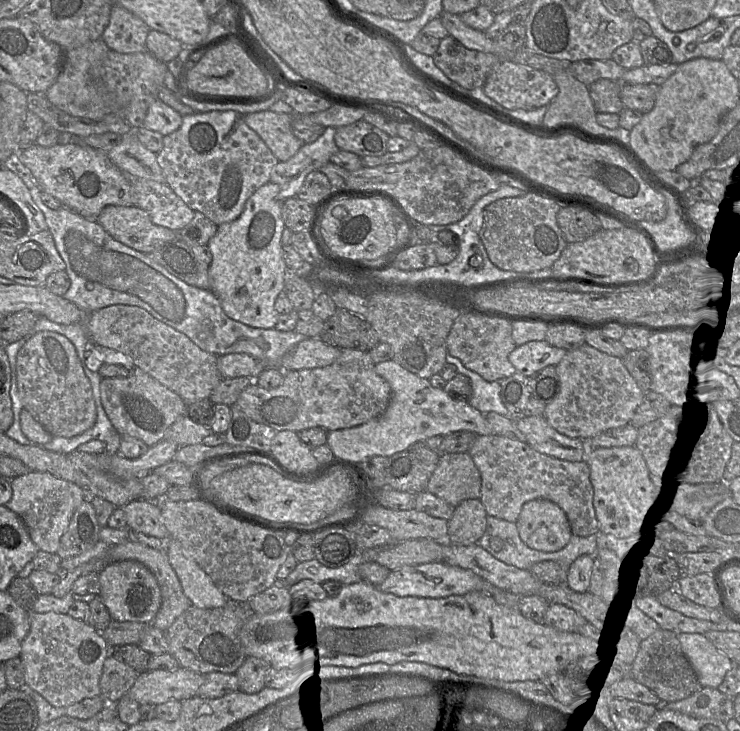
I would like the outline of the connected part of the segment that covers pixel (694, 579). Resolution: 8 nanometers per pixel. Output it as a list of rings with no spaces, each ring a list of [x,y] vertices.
[[[711,573],[683,576],[677,582],[677,589],[683,596],[698,605],[710,609],[722,609],[722,597],[715,575]]]

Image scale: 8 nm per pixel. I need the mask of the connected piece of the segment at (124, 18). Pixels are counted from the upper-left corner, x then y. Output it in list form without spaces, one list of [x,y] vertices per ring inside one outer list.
[[[113,4],[102,39],[110,50],[118,53],[147,52],[146,39],[149,31],[150,28],[143,20],[124,7]]]

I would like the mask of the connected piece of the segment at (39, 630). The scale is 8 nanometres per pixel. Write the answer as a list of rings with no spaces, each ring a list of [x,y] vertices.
[[[28,612],[30,629],[22,641],[20,652],[25,684],[55,707],[68,707],[101,696],[100,678],[111,649],[102,633],[68,613]]]

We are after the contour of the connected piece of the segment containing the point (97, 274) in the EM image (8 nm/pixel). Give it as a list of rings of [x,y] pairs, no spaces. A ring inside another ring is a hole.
[[[18,153],[9,156],[3,162],[3,167],[22,179],[29,189],[33,201],[43,213],[47,229],[53,237],[56,249],[65,263],[65,270],[70,278],[70,287],[63,297],[74,303],[86,315],[115,304],[138,306],[148,311],[157,320],[185,334],[206,352],[217,356],[229,353],[246,353],[263,362],[265,369],[267,367],[279,368],[280,359],[300,341],[306,339],[304,335],[295,331],[255,328],[229,318],[223,311],[219,299],[211,290],[200,289],[180,280],[150,258],[149,254],[139,252],[114,239],[96,219],[85,218],[65,207],[56,210],[47,207],[41,199],[42,189],[39,183],[21,162]]]

